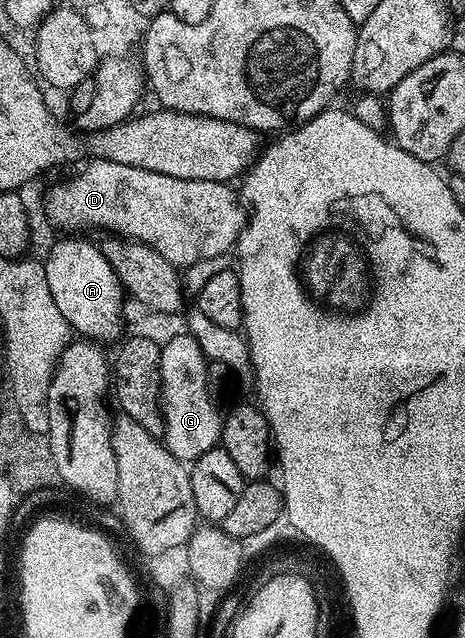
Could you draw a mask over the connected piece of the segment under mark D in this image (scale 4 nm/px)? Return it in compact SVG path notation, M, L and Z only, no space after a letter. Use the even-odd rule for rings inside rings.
M99 158L90 161L90 163L90 166L82 168L81 174L67 179L66 182L55 183L46 192L43 213L54 230L58 232L85 232L81 230L87 229L88 226L94 226L97 230L105 230L101 232L112 232L114 235L122 238L131 238L135 242L147 244L151 248L155 248L155 252L159 252L159 256L163 256L163 260L167 260L172 266L178 268L190 266L199 260L211 260L220 254L229 254L236 247L237 237L243 232L247 221L247 210L243 205L242 199L239 197L238 191L232 185L223 182L212 182L211 180L179 180L175 176L163 176L159 172L147 172L143 168L131 168L127 164L115 164L106 158Z

